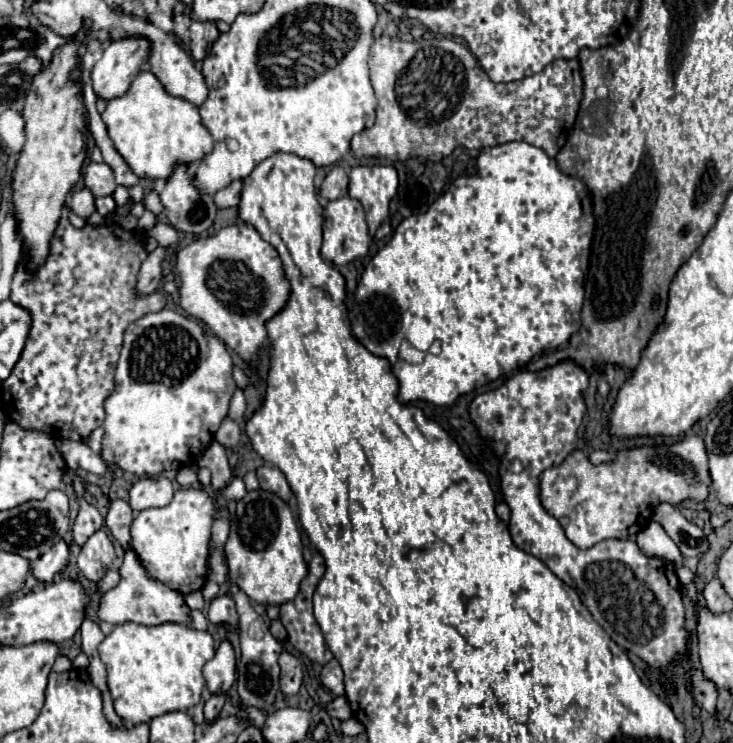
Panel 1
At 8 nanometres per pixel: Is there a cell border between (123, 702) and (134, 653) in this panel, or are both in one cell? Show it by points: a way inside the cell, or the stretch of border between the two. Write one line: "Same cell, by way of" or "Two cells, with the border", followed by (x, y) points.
Same cell, by way of (122, 704), (131, 708), (134, 688), (130, 662)

